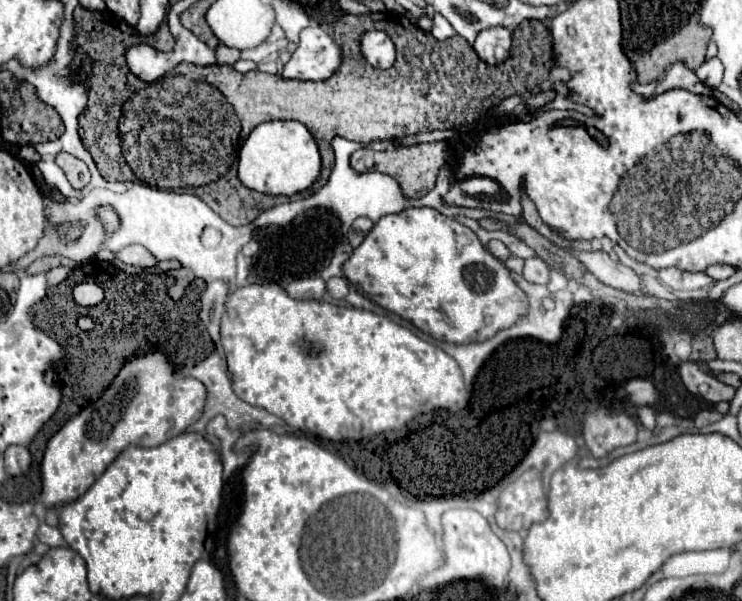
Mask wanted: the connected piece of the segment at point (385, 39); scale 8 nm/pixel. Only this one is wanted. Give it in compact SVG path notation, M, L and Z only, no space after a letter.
M365 31L361 35L363 59L379 69L391 69L395 63L395 45L385 31Z

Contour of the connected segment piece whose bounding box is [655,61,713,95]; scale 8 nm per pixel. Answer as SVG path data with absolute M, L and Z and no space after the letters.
M677 61L675 65L669 67L665 77L659 81L659 85L655 89L655 95L663 93L663 91L669 91L669 89L675 89L675 87L681 87L681 89L687 89L687 91L699 93L699 95L711 95L713 93L713 89L703 85L703 81L699 81L695 71L687 69L687 65L683 65L683 61Z

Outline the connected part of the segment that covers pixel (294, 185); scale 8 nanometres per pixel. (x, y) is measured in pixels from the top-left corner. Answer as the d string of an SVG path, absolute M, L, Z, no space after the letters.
M267 121L257 125L239 151L239 181L259 193L293 195L319 177L321 157L315 139L299 121Z

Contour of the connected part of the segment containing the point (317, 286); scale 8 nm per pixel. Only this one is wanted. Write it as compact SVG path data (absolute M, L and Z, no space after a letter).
M305 277L291 281L285 289L295 299L319 299L325 293L325 281L321 277Z

